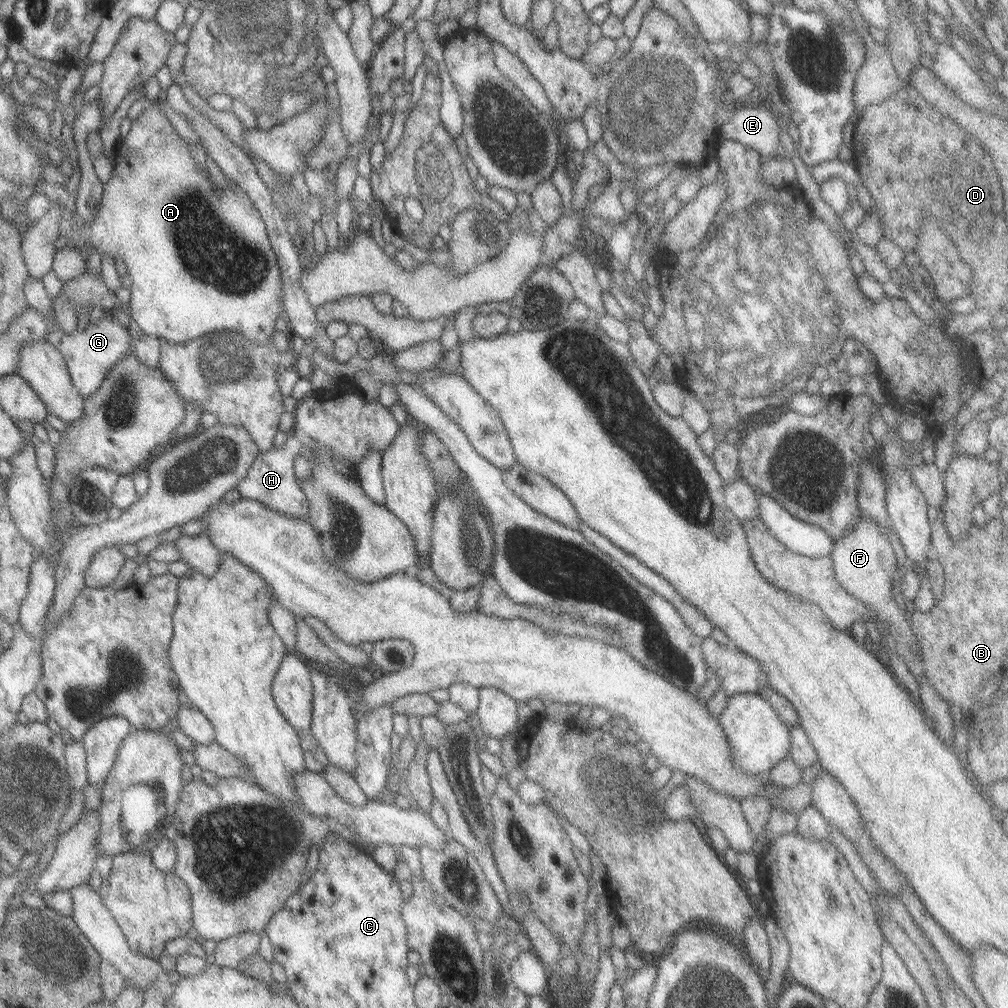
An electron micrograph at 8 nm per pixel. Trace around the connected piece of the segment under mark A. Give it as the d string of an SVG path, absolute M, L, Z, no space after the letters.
M152 105L130 122L127 135L124 138L119 138L117 142L113 159L114 167L106 184L102 185L100 207L97 209L94 220L80 222L81 227L79 227L79 231L76 233L71 227L72 219L68 217L67 211L64 208L65 213L59 223L59 232L60 236L66 238L66 246L77 249L92 247L100 256L107 254L107 256L111 256L113 261L115 258L121 258L123 266L125 266L125 274L129 276L132 284L130 286L128 304L130 306L129 317L135 321L141 332L147 336L154 336L171 344L183 344L188 340L199 338L211 332L228 330L229 332L242 334L249 342L260 342L260 344L272 342L275 319L283 314L281 312L283 297L282 278L276 258L270 247L268 236L266 235L264 222L261 220L257 209L247 200L247 196L239 190L240 188L233 181L229 180L225 190L213 190L211 184L209 184L207 172L203 168L199 168L199 165L189 153L186 142L177 135L163 112Z

